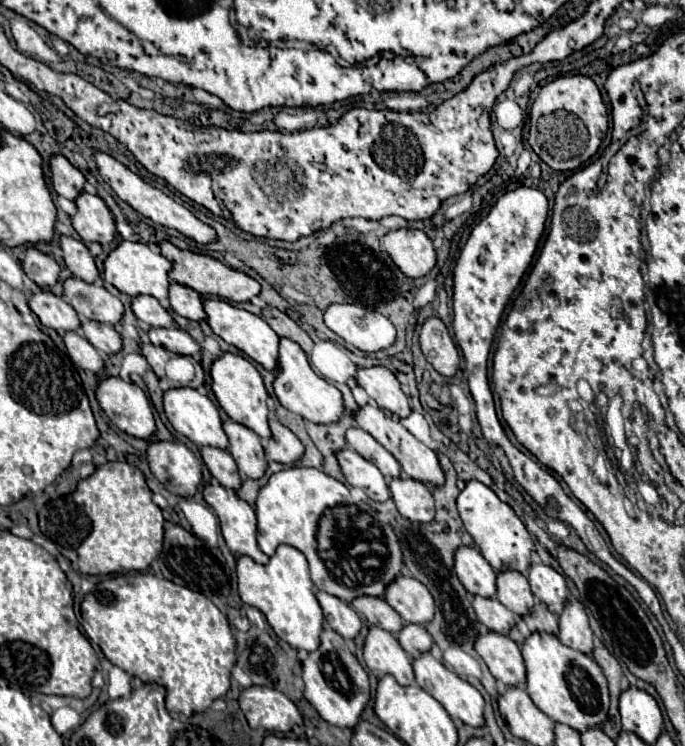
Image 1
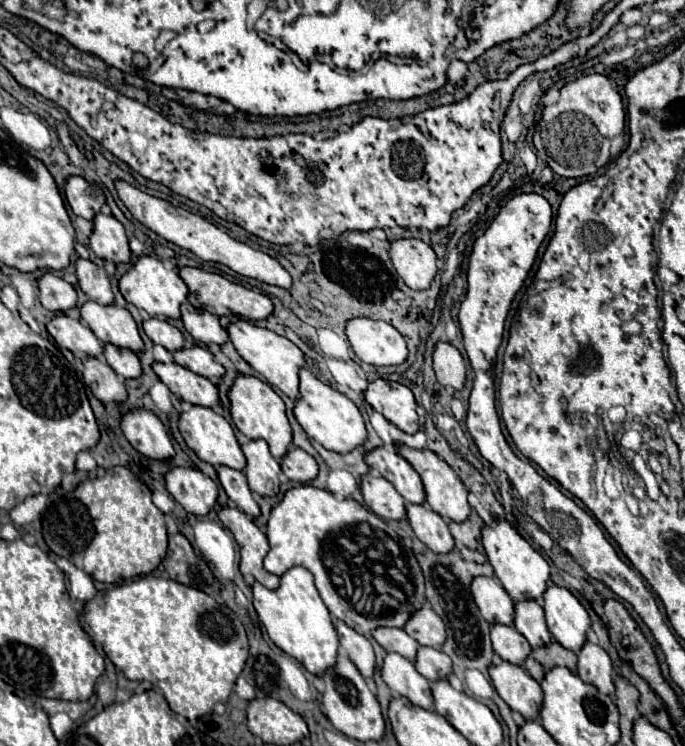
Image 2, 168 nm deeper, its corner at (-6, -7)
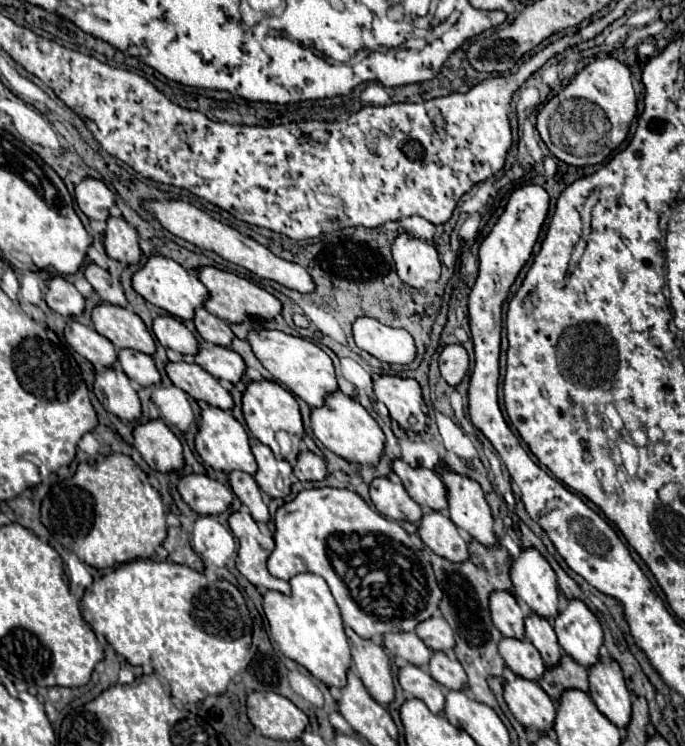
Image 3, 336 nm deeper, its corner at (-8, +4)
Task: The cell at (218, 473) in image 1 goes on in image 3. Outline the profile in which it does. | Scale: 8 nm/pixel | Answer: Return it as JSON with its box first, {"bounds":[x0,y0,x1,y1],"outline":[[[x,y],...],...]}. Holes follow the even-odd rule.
{"bounds":[230,471,270,523],"outline":[[[242,471],[230,473],[230,487],[236,493],[236,497],[242,501],[242,505],[248,507],[254,521],[258,521],[258,523],[270,521],[270,513],[268,513],[268,507],[262,499],[262,491],[252,475],[242,473]]]}

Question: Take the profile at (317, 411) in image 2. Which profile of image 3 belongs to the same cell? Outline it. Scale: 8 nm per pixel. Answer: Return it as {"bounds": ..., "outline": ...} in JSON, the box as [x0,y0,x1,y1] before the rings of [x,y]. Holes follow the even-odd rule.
{"bounds":[312,391,386,467],"outline":[[[336,391],[330,397],[326,397],[324,407],[312,409],[312,431],[326,449],[346,459],[348,463],[374,467],[380,463],[380,457],[386,447],[386,437],[382,429],[378,427],[378,423],[370,417],[370,413],[356,399],[344,395],[342,391]]]}

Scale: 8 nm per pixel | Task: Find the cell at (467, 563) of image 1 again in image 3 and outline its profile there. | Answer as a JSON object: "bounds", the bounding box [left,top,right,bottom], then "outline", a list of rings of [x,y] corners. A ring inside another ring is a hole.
{"bounds":[490,591,524,639],"outline":[[[494,591],[490,597],[490,613],[494,627],[504,637],[524,639],[524,611],[520,609],[516,597],[506,591]]]}

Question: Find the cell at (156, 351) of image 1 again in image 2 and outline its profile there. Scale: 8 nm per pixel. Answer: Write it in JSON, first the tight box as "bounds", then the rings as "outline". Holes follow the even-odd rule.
{"bounds":[152,364,218,406],"outline":[[[152,364],[156,376],[170,388],[170,392],[184,402],[198,404],[198,406],[216,406],[218,404],[218,388],[208,378],[176,364]]]}

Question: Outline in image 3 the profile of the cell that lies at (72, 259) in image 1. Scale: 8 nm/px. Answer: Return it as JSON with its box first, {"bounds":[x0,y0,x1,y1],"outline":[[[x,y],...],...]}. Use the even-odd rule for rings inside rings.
{"bounds":[84,263,128,307],"outline":[[[90,263],[90,265],[86,267],[84,275],[86,275],[86,279],[90,281],[90,285],[94,287],[94,291],[100,295],[102,301],[108,301],[108,303],[118,305],[118,307],[126,307],[126,305],[128,305],[120,281],[112,279],[112,277],[108,275],[108,271],[104,271],[102,267]]]}

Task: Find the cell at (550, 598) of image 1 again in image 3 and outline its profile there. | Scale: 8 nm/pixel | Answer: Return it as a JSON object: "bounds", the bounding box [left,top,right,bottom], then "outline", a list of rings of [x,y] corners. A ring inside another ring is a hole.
{"bounds":[554,601,602,669],"outline":[[[568,601],[566,609],[560,611],[560,615],[554,619],[554,631],[564,653],[570,655],[578,665],[590,669],[598,663],[602,627],[582,601]]]}

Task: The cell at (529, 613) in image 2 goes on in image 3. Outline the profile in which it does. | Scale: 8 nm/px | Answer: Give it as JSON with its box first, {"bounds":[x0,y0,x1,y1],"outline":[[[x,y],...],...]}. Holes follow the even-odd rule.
{"bounds":[526,615,562,667],"outline":[[[538,615],[528,617],[526,619],[526,639],[538,649],[546,667],[560,665],[562,649],[558,645],[558,639],[556,639],[556,633],[554,633],[552,625],[546,619],[542,619]]]}

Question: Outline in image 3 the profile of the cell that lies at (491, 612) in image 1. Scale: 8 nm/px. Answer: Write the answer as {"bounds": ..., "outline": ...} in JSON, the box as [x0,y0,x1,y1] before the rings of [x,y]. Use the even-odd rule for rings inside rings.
{"bounds":[500,639,546,681],"outline":[[[502,639],[500,645],[500,655],[506,661],[508,669],[528,681],[540,681],[546,665],[540,657],[540,653],[534,649],[534,645],[530,645],[530,641],[510,641],[510,639]]]}

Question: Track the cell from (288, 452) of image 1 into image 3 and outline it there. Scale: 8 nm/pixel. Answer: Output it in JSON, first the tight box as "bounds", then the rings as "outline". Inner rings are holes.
{"bounds":[294,451,328,481],"outline":[[[304,451],[298,457],[298,463],[294,467],[294,475],[300,481],[322,481],[328,475],[328,471],[326,471],[326,463],[318,455]]]}

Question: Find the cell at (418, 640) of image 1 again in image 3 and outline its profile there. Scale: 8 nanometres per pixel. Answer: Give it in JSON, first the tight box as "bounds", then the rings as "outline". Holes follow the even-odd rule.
{"bounds":[428,651,468,691],"outline":[[[440,651],[434,653],[428,669],[430,669],[430,677],[450,691],[460,691],[468,683],[468,677],[462,665],[456,659],[450,659],[446,653],[440,653]]]}

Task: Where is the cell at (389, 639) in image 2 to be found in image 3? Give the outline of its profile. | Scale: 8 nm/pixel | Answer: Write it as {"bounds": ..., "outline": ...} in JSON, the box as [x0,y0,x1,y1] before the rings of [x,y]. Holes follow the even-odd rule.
{"bounds":[384,633,432,667],"outline":[[[388,633],[384,637],[384,647],[392,655],[416,667],[426,667],[432,657],[432,651],[422,643],[416,633]]]}

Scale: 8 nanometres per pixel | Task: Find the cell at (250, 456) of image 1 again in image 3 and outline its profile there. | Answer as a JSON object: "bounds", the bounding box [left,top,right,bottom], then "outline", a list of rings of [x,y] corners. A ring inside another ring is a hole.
{"bounds":[252,443,292,499],"outline":[[[256,443],[252,447],[256,463],[258,463],[258,473],[256,473],[256,483],[258,487],[272,499],[280,499],[290,495],[290,475],[292,475],[292,467],[288,461],[278,461],[268,445]]]}

